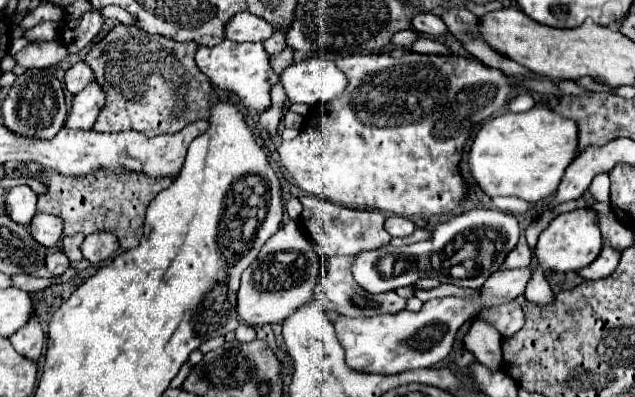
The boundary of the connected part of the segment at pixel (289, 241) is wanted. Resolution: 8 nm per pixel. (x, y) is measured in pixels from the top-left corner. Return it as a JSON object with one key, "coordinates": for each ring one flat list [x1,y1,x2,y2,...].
{"coordinates":[[290,220,266,242,258,254,258,260,254,260,250,268,244,270,236,294,238,316,250,326,284,322,292,312,296,312,312,298,312,290,320,276,322,262,312,248,308,232,302,228,300,220]]}

